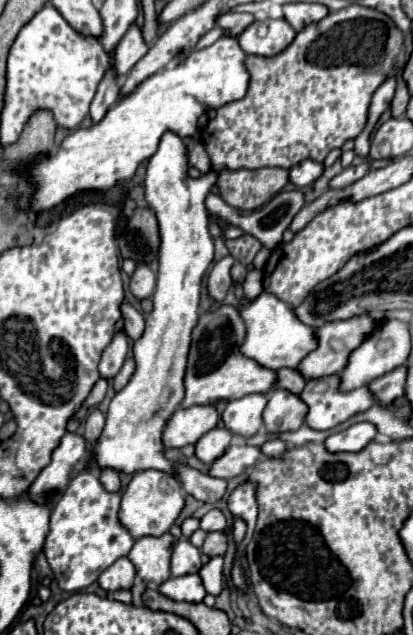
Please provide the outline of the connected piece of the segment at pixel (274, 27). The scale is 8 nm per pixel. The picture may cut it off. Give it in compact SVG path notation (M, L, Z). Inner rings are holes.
M264 19L254 21L238 35L240 47L246 53L272 57L284 51L292 43L292 27L286 19Z

